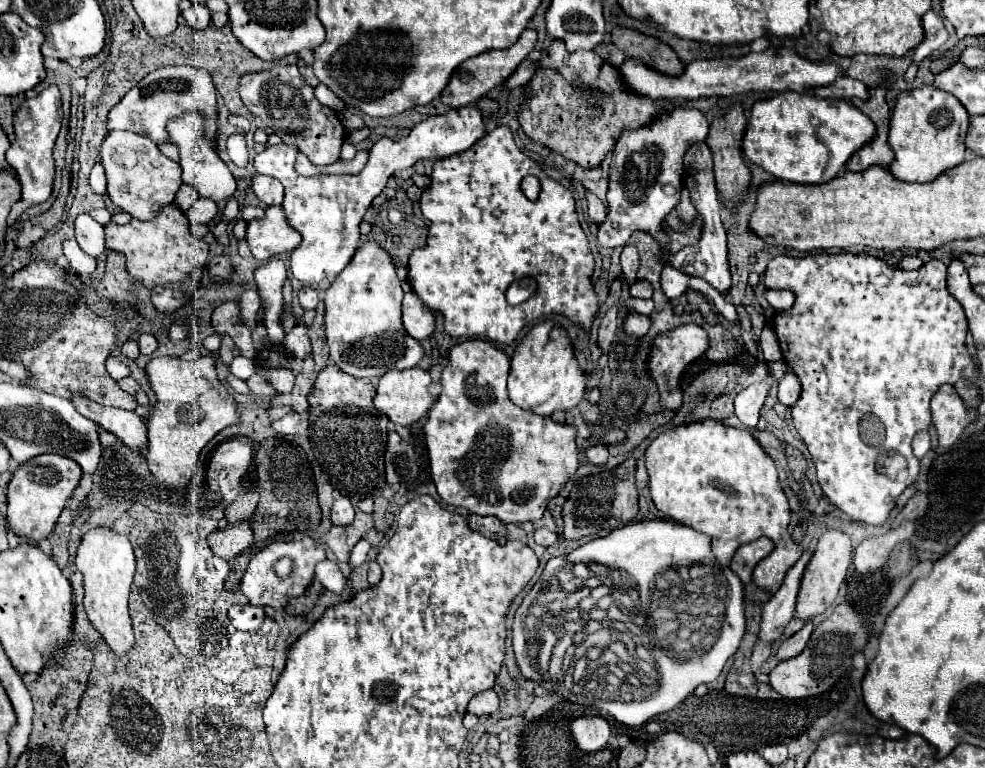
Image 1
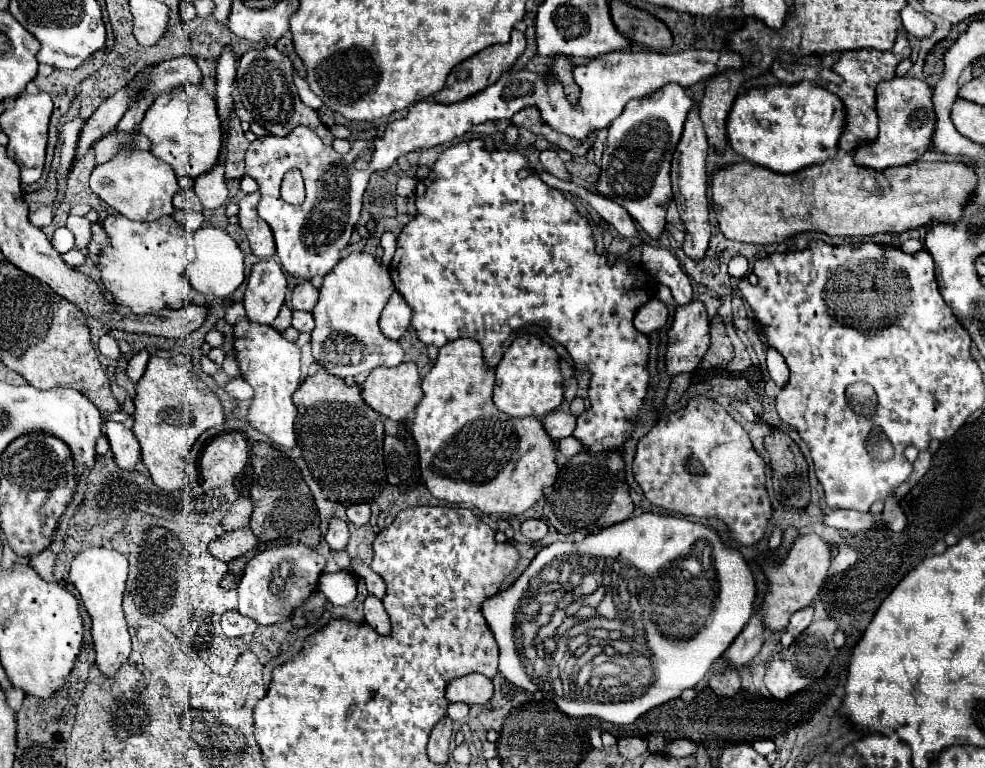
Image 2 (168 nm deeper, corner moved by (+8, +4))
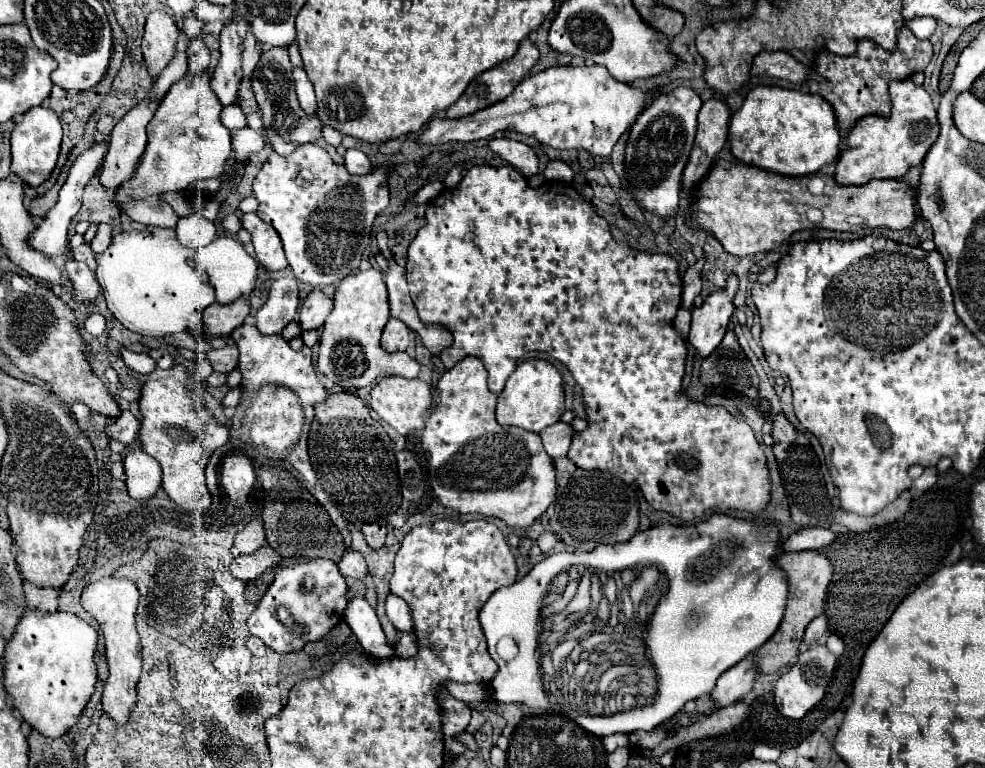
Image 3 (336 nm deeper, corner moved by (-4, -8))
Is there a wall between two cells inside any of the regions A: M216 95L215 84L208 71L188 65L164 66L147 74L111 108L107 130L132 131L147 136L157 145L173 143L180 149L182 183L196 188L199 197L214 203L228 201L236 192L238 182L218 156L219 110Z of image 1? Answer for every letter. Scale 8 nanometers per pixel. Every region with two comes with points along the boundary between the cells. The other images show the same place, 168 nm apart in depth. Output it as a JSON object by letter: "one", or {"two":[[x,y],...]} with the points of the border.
{"A":{"two":[[171,142],[167,125],[176,116],[195,111],[203,120],[204,139],[217,153]]}}

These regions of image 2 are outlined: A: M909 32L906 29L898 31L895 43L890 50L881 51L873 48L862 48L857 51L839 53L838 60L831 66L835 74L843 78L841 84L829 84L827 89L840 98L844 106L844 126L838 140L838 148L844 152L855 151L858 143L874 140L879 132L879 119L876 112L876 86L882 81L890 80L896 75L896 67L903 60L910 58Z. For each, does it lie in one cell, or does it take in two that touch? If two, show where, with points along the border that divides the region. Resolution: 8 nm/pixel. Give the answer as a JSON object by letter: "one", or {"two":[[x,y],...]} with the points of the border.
{"A":"one"}

